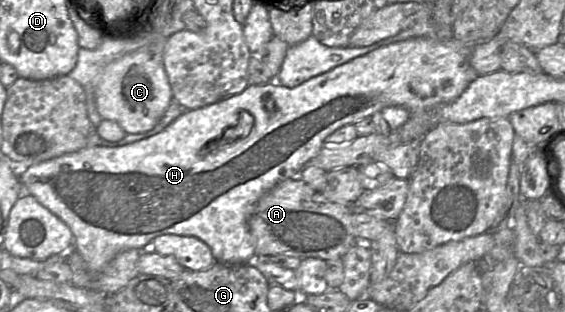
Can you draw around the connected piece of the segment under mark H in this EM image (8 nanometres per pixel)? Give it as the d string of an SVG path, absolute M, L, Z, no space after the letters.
M424 37L410 38L380 47L364 56L352 59L325 73L312 77L296 87L285 87L276 81L248 85L239 94L226 97L198 109L185 110L164 130L151 137L117 147L98 145L83 148L31 165L23 169L18 178L23 187L23 192L33 195L70 228L74 237L74 249L81 255L88 270L93 275L100 274L119 252L127 249L142 249L155 237L165 234L199 238L210 247L213 257L220 264L245 264L254 260L255 254L255 240L249 230L248 220L257 202L266 192L281 181L298 176L302 169L324 147L326 137L345 125L355 124L359 120L371 117L375 112L380 112L383 108L389 106L404 107L410 112L410 115L414 115L456 100L469 84L479 76L469 63L474 46L476 45L465 44L453 38L450 40L434 40Z

